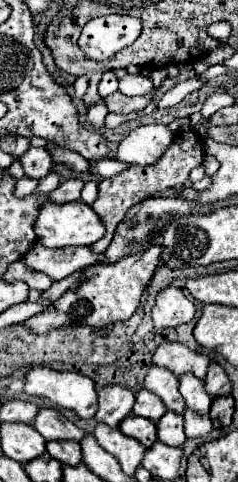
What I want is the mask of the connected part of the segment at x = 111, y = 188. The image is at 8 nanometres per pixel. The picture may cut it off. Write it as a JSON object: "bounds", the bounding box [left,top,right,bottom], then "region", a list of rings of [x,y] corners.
{"bounds":[91,129,205,253],"region":[[[185,129],[179,133],[179,137],[173,139],[173,143],[169,145],[169,149],[165,151],[165,155],[155,163],[155,165],[149,165],[149,167],[135,167],[131,165],[129,169],[117,173],[115,177],[111,179],[103,179],[99,183],[99,199],[93,203],[93,209],[95,213],[103,219],[107,231],[103,235],[101,241],[97,241],[95,245],[91,245],[91,249],[95,253],[103,253],[111,239],[113,239],[113,231],[117,227],[117,223],[125,217],[125,213],[139,201],[147,199],[153,191],[161,191],[161,189],[171,189],[179,183],[185,183],[189,179],[189,171],[193,167],[199,167],[203,163],[203,157],[205,157],[205,149],[203,149],[203,137],[199,133],[195,133],[193,129]]]}

